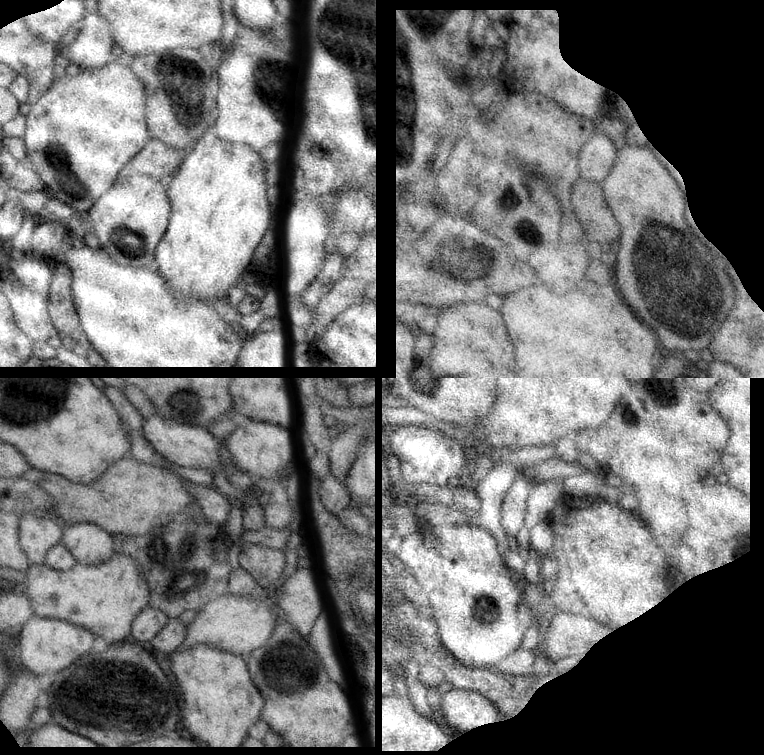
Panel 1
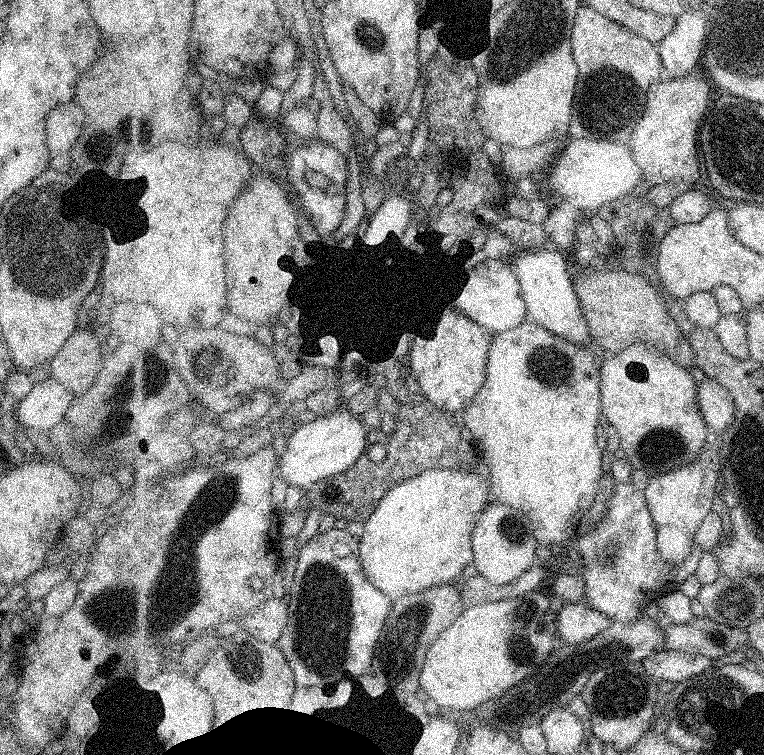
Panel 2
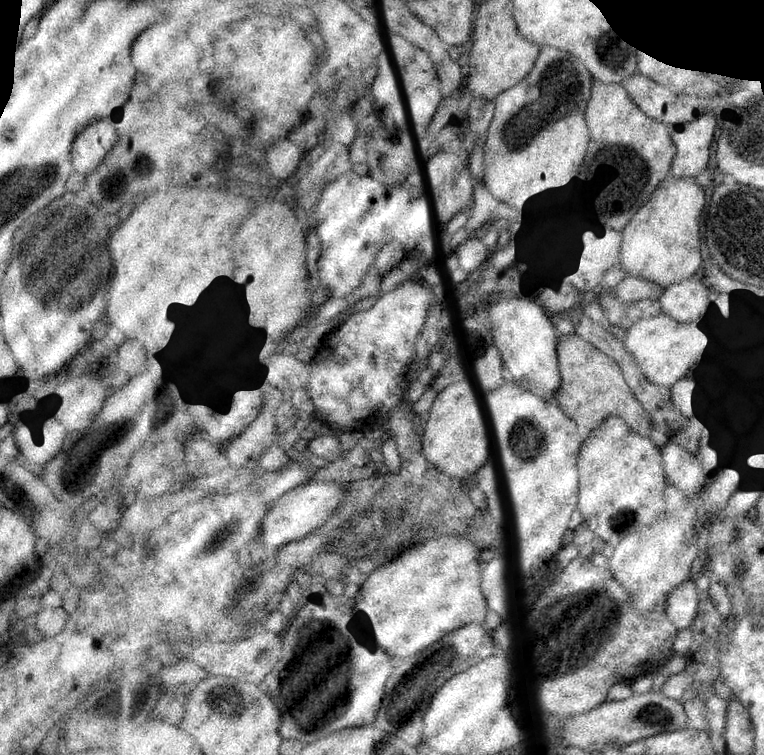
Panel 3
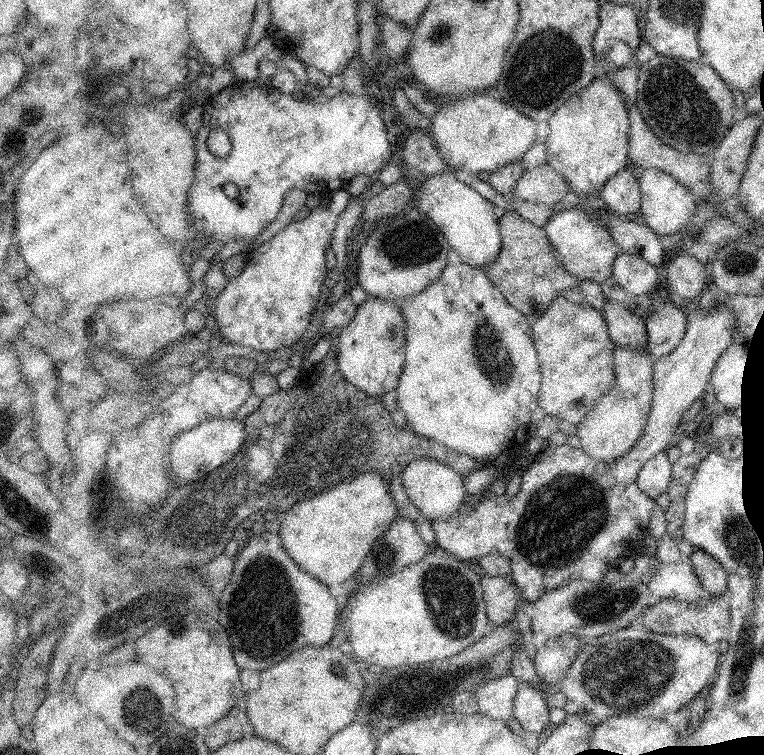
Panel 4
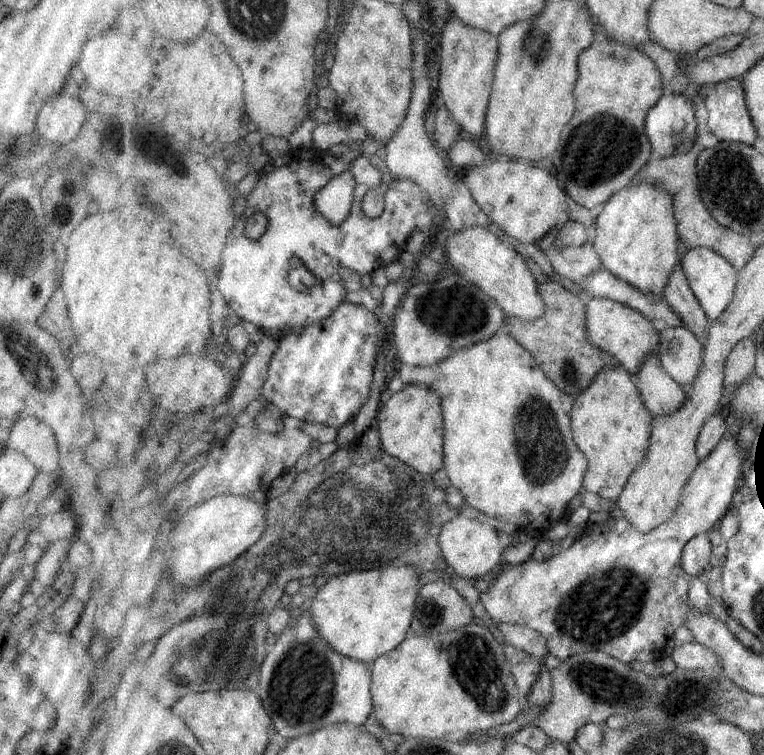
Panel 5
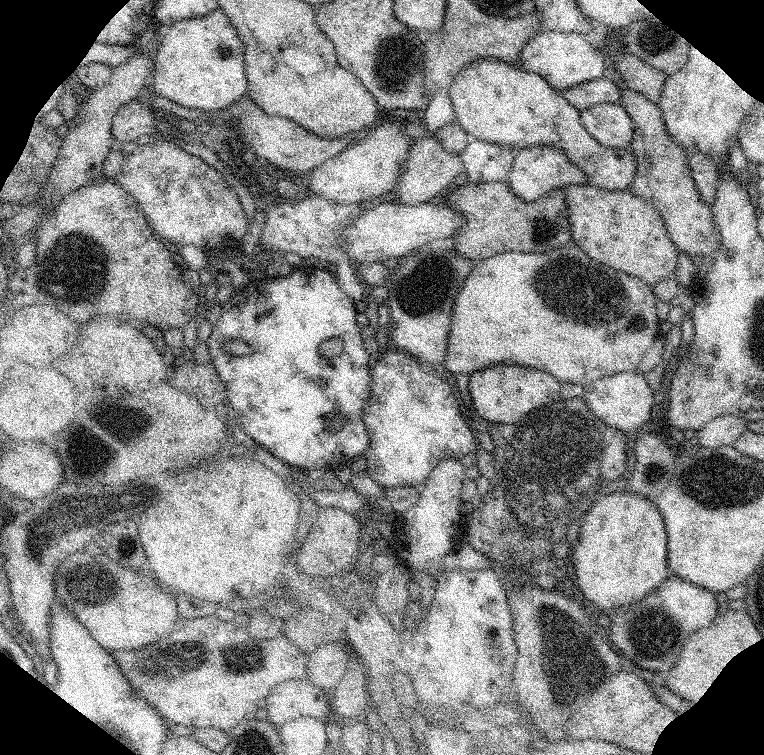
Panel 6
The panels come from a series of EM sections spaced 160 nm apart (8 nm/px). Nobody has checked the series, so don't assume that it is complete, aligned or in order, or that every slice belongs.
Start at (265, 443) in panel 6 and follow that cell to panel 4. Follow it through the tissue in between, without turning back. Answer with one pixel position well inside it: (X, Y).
(320, 144)

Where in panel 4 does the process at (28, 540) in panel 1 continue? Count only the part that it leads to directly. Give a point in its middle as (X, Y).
(668, 327)

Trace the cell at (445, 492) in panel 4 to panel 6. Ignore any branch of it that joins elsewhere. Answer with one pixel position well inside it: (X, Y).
(624, 400)

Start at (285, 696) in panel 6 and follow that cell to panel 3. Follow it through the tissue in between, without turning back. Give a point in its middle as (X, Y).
(79, 400)

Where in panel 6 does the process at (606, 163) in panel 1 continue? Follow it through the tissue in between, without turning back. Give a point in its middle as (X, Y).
(304, 741)

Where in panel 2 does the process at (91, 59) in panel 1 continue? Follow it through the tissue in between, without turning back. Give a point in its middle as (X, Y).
(436, 746)

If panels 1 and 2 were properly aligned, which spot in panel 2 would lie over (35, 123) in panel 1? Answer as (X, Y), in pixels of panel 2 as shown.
(535, 685)

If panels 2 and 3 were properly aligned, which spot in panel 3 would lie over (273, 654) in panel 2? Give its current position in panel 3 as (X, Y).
(264, 694)

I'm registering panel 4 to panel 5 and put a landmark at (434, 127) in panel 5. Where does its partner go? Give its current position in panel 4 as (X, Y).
(375, 56)

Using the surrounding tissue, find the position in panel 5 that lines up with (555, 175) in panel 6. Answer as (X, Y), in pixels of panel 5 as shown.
(607, 343)

